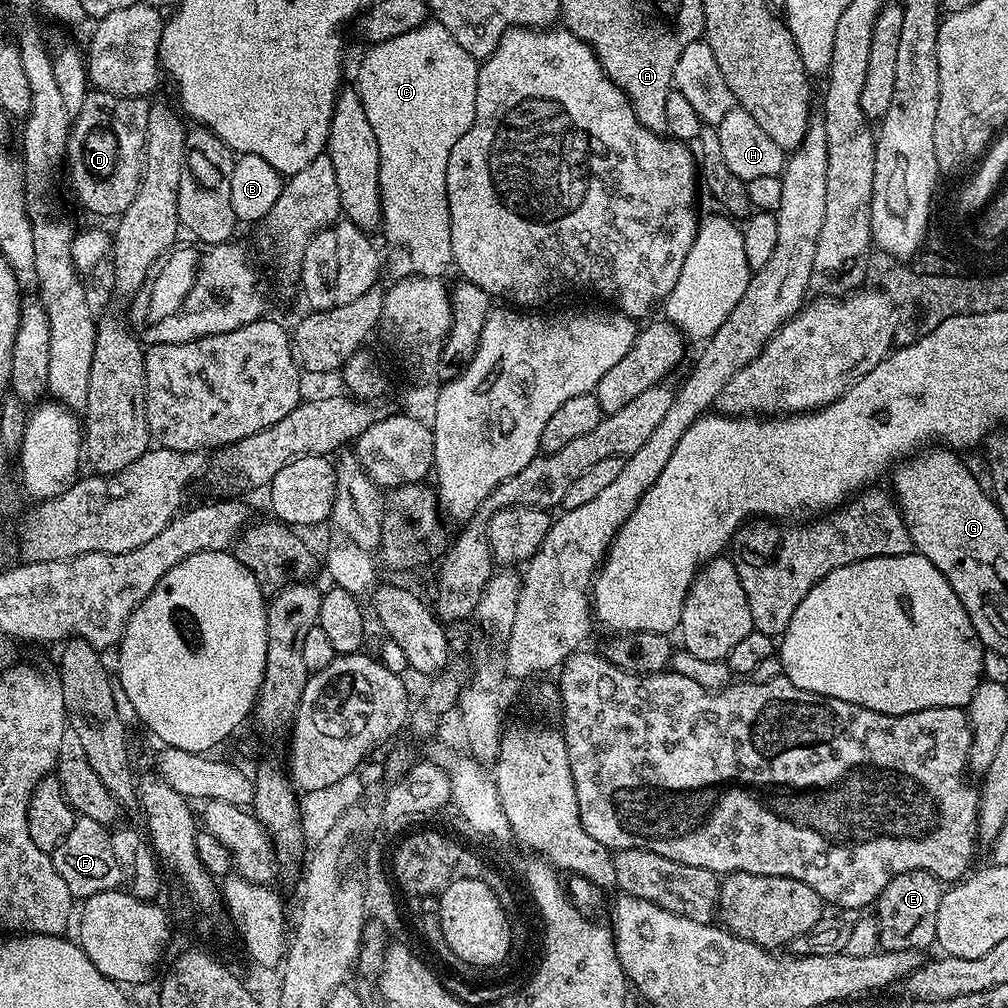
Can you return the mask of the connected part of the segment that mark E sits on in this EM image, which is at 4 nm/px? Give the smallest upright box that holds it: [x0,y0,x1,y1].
[874,870,945,953]

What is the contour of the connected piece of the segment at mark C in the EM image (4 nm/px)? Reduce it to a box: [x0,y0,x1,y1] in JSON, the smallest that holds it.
[358,22,480,277]

